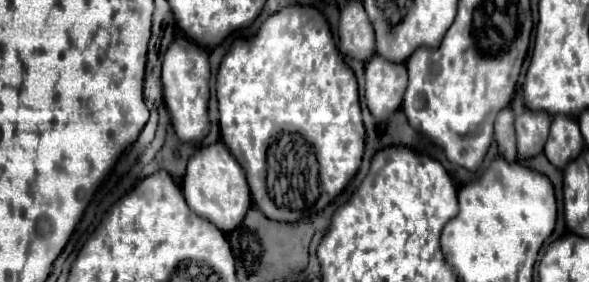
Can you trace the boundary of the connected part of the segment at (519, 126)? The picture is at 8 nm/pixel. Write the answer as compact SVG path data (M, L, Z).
M526 110L514 120L518 136L518 158L530 158L542 152L550 124L550 114L542 114L542 110Z

